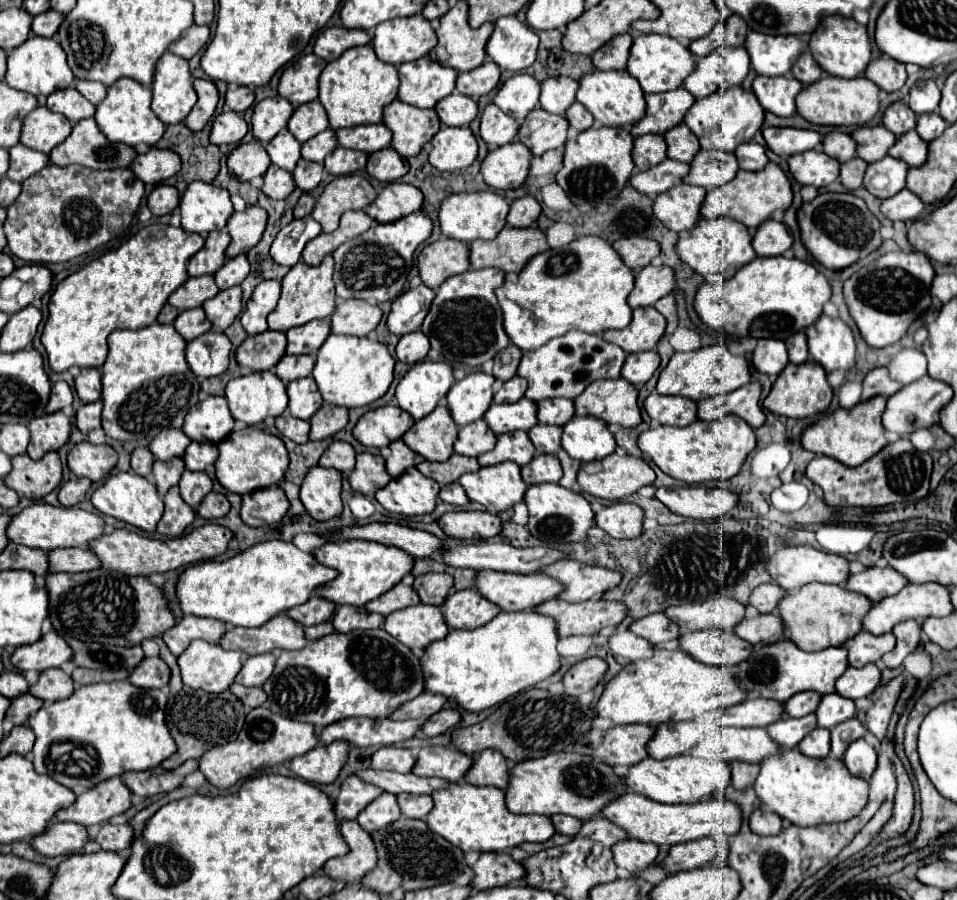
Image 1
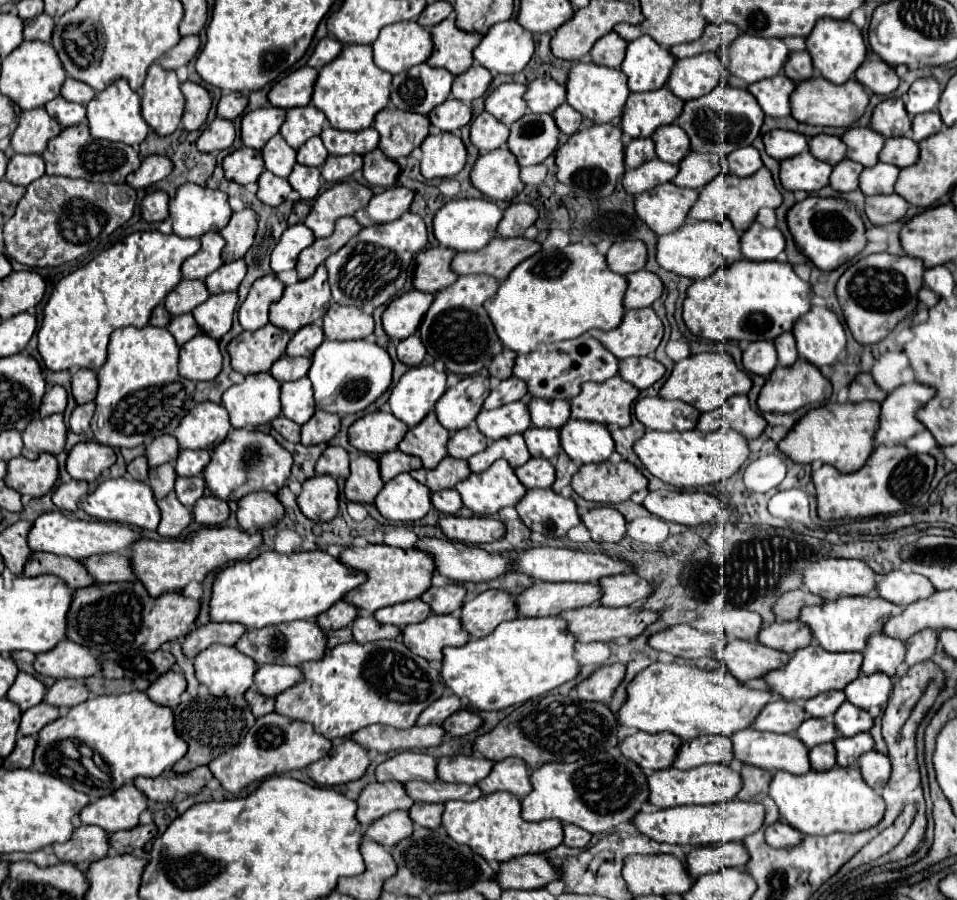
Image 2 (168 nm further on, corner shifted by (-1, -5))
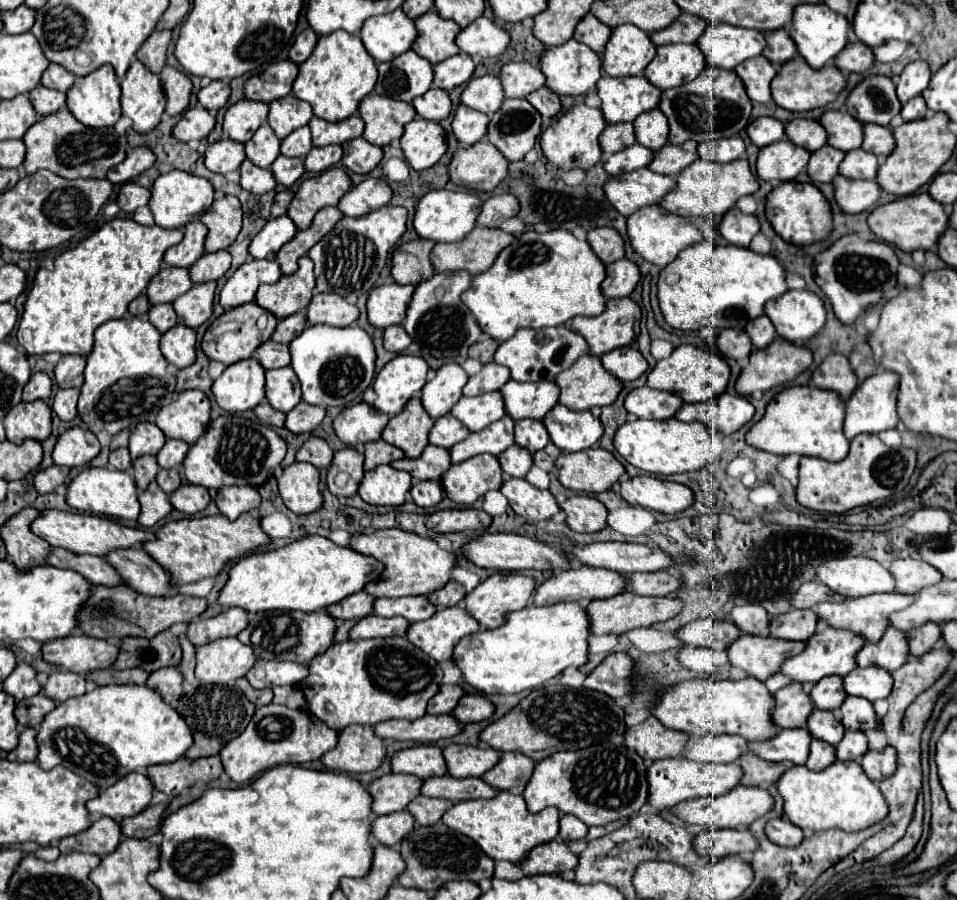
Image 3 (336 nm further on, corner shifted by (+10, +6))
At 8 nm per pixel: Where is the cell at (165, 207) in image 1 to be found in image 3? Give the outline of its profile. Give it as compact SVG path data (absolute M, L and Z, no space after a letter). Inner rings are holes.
M129 181L121 187L121 191L117 195L117 205L125 213L133 213L139 207L145 207L149 203L149 197L151 197L151 191L147 187L139 185L137 181Z

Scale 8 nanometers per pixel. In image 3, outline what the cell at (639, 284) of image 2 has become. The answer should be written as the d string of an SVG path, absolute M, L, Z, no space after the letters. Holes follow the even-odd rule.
M619 259L611 265L607 265L607 277L601 283L605 299L613 297L627 297L633 293L641 279L639 267L629 259Z

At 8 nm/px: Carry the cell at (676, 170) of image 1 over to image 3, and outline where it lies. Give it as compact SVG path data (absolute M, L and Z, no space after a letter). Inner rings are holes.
M633 145L633 147L627 147L627 149L611 155L605 161L605 171L609 175L619 175L619 173L627 173L627 171L647 167L651 161L653 161L651 149L647 149L643 145Z

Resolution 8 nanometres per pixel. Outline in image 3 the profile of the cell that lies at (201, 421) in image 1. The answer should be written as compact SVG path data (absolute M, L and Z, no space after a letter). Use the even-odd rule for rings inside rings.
M189 389L183 391L171 405L165 405L159 411L157 427L165 437L181 439L193 445L209 427L211 421L211 403L205 393Z

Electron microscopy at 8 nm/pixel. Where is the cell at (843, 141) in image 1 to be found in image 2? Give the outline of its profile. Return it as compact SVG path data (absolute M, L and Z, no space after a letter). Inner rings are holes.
M816 134L808 142L808 150L812 156L816 156L822 162L828 162L830 166L836 166L840 160L846 156L846 144L838 136L828 136L828 134Z

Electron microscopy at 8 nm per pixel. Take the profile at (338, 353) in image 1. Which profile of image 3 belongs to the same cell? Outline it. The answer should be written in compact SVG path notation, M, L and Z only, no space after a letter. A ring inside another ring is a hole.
M309 325L295 341L291 349L291 367L301 381L303 401L319 407L347 407L351 405L369 385L375 373L375 345L371 337L359 327L329 327Z

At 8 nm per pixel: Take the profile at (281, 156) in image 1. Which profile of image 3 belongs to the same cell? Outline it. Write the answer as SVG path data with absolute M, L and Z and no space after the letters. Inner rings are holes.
M265 123L261 125L255 135L245 143L245 153L247 157L257 165L257 167L269 167L277 155L279 155L279 137L273 133L273 129Z

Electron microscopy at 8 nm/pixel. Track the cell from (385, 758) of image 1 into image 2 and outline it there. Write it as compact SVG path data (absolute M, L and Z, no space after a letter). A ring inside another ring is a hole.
M400 752L376 768L376 778L378 782L388 782L388 780L436 782L438 780L436 762L438 762L436 758L424 752Z

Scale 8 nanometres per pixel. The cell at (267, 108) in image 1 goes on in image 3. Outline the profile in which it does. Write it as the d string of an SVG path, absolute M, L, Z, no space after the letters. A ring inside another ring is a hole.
M241 99L235 105L231 105L225 113L223 121L223 131L229 139L245 143L253 137L255 129L267 121L269 105L251 101L251 99Z

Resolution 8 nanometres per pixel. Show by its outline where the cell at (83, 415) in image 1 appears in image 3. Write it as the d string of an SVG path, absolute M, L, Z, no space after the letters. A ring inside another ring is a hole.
M59 389L53 401L53 411L61 421L71 421L77 417L79 389Z

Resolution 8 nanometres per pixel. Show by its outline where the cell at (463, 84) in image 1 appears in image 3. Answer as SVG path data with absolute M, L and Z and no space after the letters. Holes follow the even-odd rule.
M457 53L443 63L435 65L433 85L445 91L453 91L457 85L463 85L471 79L475 71L475 61L467 53Z

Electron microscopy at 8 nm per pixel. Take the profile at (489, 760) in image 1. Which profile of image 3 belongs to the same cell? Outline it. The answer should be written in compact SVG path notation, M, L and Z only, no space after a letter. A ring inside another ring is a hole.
M517 751L501 753L499 763L491 771L483 773L481 779L499 791L521 793L533 773L533 767L535 767L535 761L523 753L517 753Z

